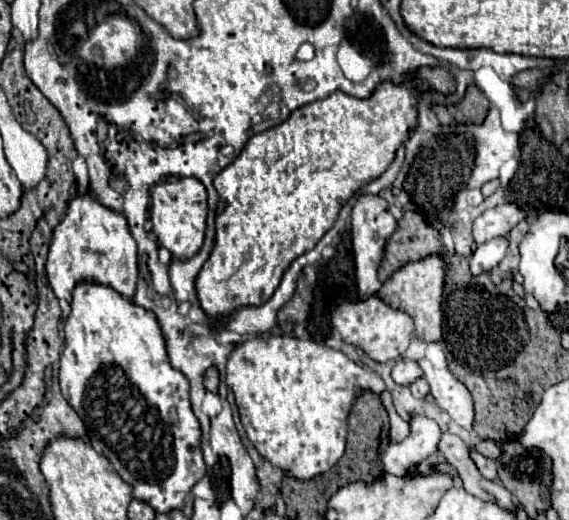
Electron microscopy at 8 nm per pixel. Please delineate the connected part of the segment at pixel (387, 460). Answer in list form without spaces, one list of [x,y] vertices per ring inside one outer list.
[[[415,415],[411,419],[411,435],[401,443],[389,445],[383,453],[383,469],[399,477],[407,475],[413,465],[419,465],[437,451],[439,437],[441,431],[435,421]]]

